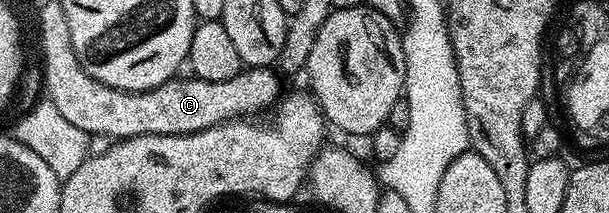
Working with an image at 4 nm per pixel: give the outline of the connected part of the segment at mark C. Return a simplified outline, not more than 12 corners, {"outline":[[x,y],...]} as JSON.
{"outline":[[45,39],[47,98],[89,137],[193,135],[267,112],[272,67],[116,91]]}

